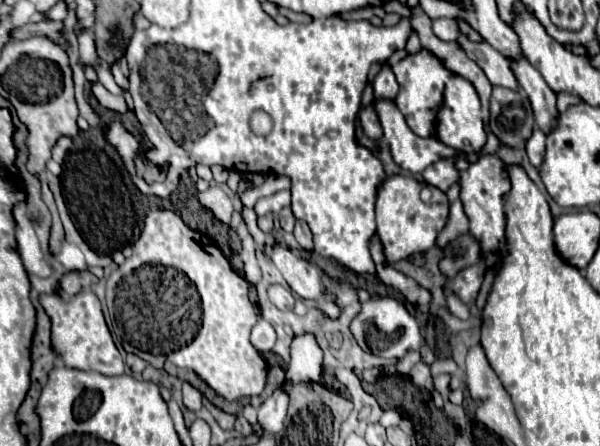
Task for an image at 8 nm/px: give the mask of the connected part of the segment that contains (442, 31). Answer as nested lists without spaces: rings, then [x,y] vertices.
[[[435,19],[432,22],[432,29],[434,34],[445,42],[456,41],[460,35],[458,23],[453,19]]]

